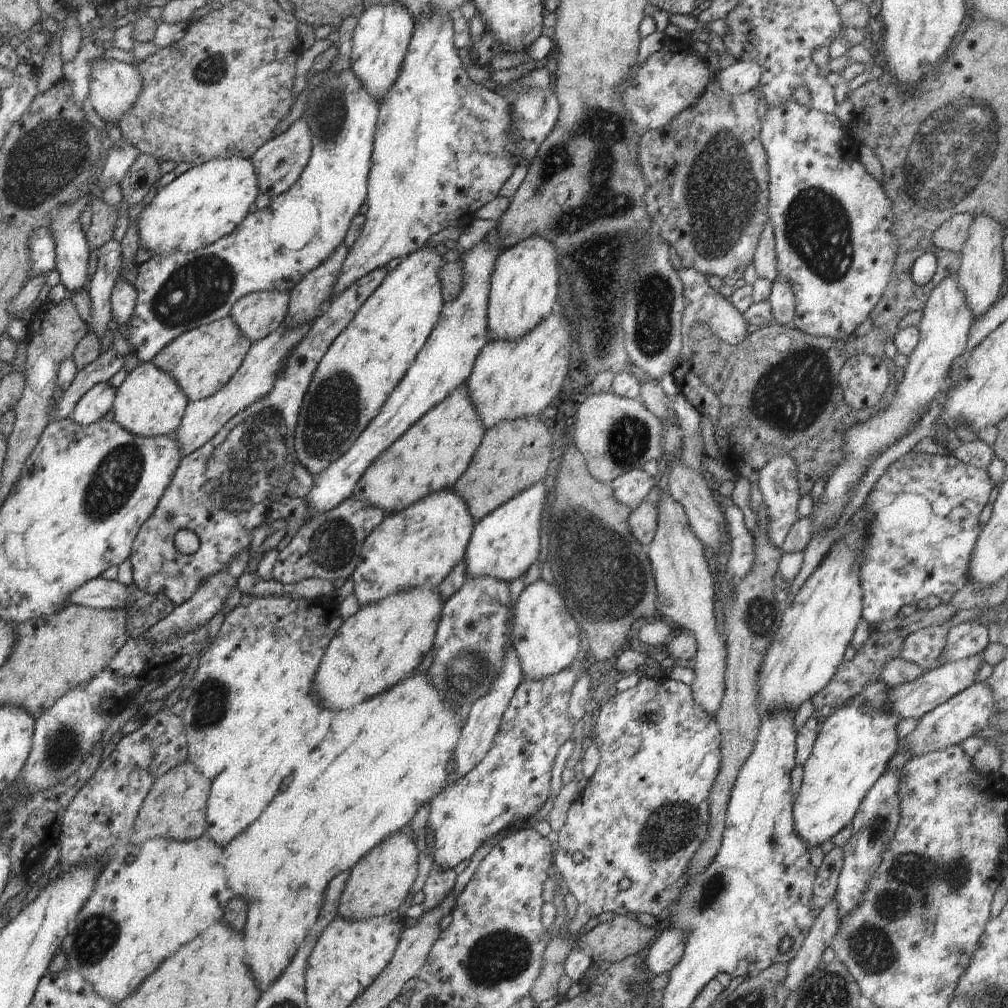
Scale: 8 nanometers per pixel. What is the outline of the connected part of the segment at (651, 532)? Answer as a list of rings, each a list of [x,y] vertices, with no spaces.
[[[654,501],[643,502],[636,506],[628,520],[632,535],[642,545],[648,547],[653,542],[658,524],[658,504]]]

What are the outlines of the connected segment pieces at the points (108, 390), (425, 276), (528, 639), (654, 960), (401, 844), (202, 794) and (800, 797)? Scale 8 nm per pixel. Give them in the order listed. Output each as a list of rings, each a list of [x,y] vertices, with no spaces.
[[[109,382],[96,384],[90,388],[81,400],[78,400],[76,408],[70,414],[72,424],[86,427],[94,424],[112,410],[114,404],[115,389]]]
[[[428,244],[425,249],[420,248],[402,259],[395,270],[388,272],[382,285],[370,294],[370,298],[362,304],[356,316],[350,320],[350,324],[334,340],[326,355],[320,360],[308,384],[307,394],[302,400],[293,443],[300,464],[306,466],[306,470],[313,476],[324,472],[332,462],[339,460],[339,457],[364,432],[370,420],[374,420],[374,416],[380,412],[390,392],[406,375],[406,370],[410,368],[418,352],[422,351],[434,326],[438,324],[445,304],[438,270],[447,262],[438,253],[438,250],[429,247]]]
[[[533,582],[520,594],[514,605],[514,626],[512,642],[516,656],[520,660],[523,677],[542,680],[569,668],[580,647],[580,630],[566,614],[560,596],[544,582]]]
[[[678,928],[660,931],[655,941],[645,951],[648,955],[644,961],[646,968],[655,975],[671,972],[672,968],[680,963],[680,958],[684,953],[684,944],[686,944],[686,932]]]
[[[408,832],[393,833],[372,848],[351,869],[340,896],[338,915],[346,920],[365,920],[397,910],[417,878],[419,854],[416,838]]]
[[[190,760],[183,761],[172,770],[156,778],[152,788],[135,817],[134,828],[131,829],[131,844],[141,844],[148,838],[164,836],[174,840],[194,840],[206,833],[206,808],[211,793],[212,782],[198,772],[196,764]]]
[[[880,676],[870,680],[850,704],[818,722],[812,754],[803,765],[804,780],[793,802],[794,827],[808,848],[821,846],[842,828],[852,825],[866,792],[884,774],[899,750],[897,726],[902,718],[890,712],[886,704],[886,692],[890,689]]]

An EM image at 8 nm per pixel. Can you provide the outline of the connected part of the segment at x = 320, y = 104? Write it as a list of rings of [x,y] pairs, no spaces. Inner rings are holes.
[[[327,69],[321,74],[325,82],[309,94],[301,116],[312,134],[312,151],[296,184],[282,195],[272,198],[266,208],[248,214],[231,234],[216,240],[214,244],[193,252],[162,252],[139,266],[138,278],[133,284],[137,292],[136,307],[126,322],[124,338],[130,344],[130,352],[140,362],[152,361],[158,352],[162,352],[162,348],[178,336],[229,316],[232,306],[246,294],[268,290],[292,291],[308,272],[328,260],[328,256],[332,256],[332,252],[345,241],[352,219],[367,202],[367,181],[380,102],[370,96],[366,88],[362,88],[362,82],[351,69],[340,70],[338,74]]]

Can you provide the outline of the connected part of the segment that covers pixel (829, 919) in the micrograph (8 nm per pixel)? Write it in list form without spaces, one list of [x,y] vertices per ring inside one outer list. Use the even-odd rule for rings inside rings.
[[[832,898],[820,910],[808,937],[804,940],[796,957],[789,963],[787,976],[783,983],[783,986],[786,986],[786,991],[798,990],[802,986],[802,982],[814,970],[817,970],[822,961],[823,953],[831,947],[839,923],[838,906],[836,906],[836,900]]]

